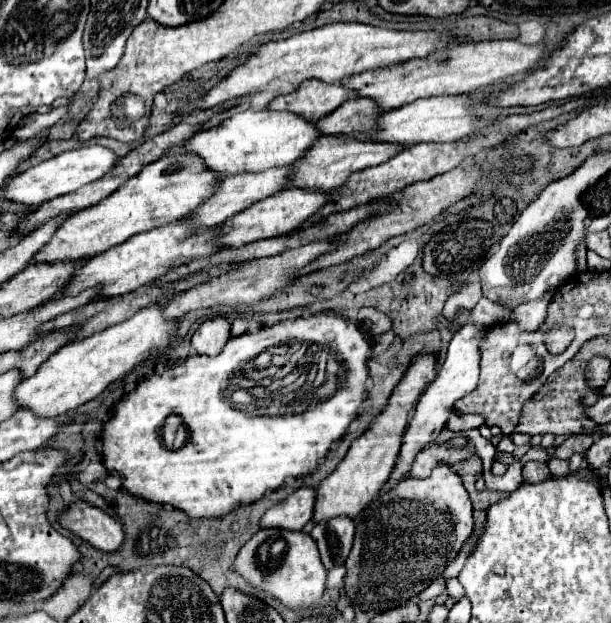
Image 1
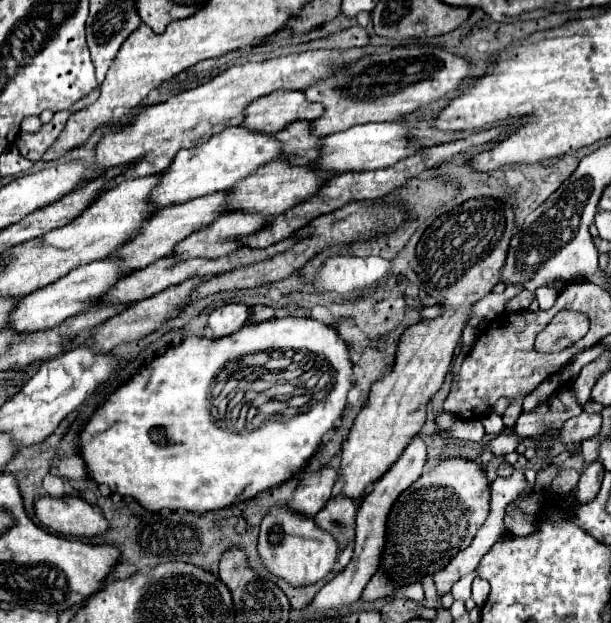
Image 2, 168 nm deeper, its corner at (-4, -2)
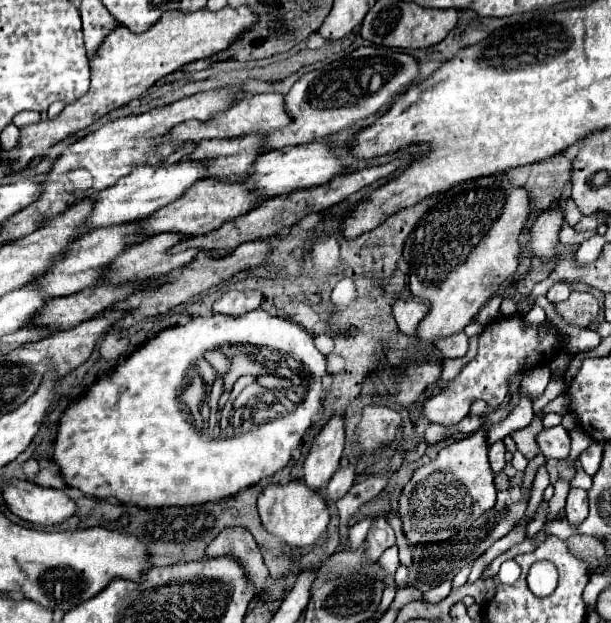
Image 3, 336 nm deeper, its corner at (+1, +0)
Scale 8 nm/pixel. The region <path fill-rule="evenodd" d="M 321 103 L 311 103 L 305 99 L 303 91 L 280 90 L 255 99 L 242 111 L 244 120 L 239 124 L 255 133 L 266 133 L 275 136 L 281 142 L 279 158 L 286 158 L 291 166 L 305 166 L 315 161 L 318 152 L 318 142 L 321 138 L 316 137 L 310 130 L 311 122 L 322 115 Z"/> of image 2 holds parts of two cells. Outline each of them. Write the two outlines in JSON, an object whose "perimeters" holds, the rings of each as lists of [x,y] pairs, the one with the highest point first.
{"perimeters":[[[[280,90],[249,103],[242,111],[244,120],[239,126],[255,133],[275,136],[294,122],[318,119],[322,112],[321,103],[308,102],[303,91]]],[[[297,121],[275,133],[275,139],[281,142],[279,158],[286,158],[291,166],[305,166],[315,161],[318,152],[318,142],[310,130],[311,122]]]]}

